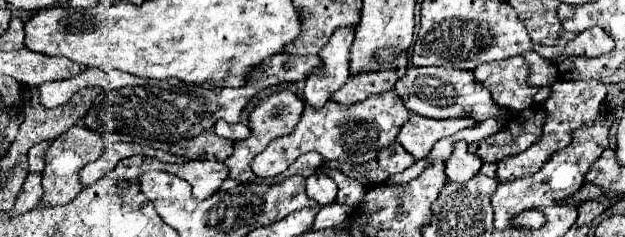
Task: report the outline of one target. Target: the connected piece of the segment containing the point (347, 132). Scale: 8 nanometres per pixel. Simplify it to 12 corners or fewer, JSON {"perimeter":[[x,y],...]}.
{"perimeter":[[394,90],[352,106],[306,106],[294,132],[250,168],[278,176],[314,150],[362,164],[396,140],[408,110]]}

